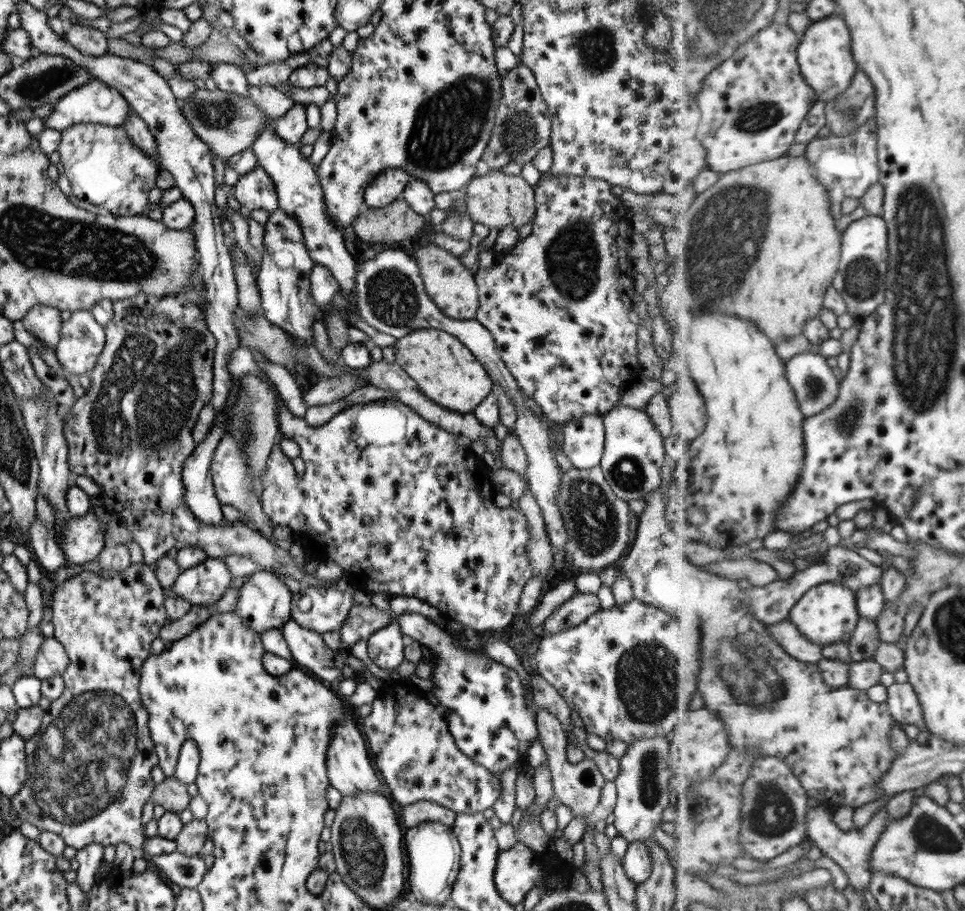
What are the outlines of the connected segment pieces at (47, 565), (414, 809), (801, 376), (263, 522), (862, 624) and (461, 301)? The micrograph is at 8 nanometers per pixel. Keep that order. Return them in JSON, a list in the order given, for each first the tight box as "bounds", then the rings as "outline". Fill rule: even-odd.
[{"bounds":[26,512,67,574],"outline":[[[35,512],[35,517],[32,518],[31,524],[28,526],[28,532],[26,533],[28,535],[28,544],[30,545],[31,550],[33,551],[33,559],[35,560],[35,562],[37,562],[38,566],[44,568],[47,573],[49,572],[51,574],[54,574],[58,568],[67,565],[66,558],[64,557],[62,550],[59,548],[54,536],[44,526],[45,523],[41,522],[39,518],[36,517]]]},{"bounds":[401,801,456,829],"outline":[[[419,801],[401,808],[401,822],[407,829],[423,822],[440,823],[451,827],[456,813],[430,801]]]},{"bounds":[786,352,841,417],"outline":[[[803,352],[786,360],[786,370],[806,417],[821,414],[836,402],[841,381],[837,380],[827,357]]]},{"bounds":[210,435,273,538],"outline":[[[226,435],[221,437],[220,442],[217,442],[217,446],[215,446],[213,458],[211,458],[210,473],[214,495],[219,504],[236,508],[240,514],[240,523],[251,526],[264,537],[270,538],[273,528],[269,524],[268,516],[262,511],[259,501],[259,491],[255,489],[255,486],[250,484],[245,455],[241,451],[241,445],[237,445],[237,441],[233,441],[233,439]]]},{"bounds":[849,617,882,661],"outline":[[[861,617],[856,631],[849,640],[853,661],[871,660],[882,643],[878,624],[875,620]]]},{"bounds":[412,243,479,320],"outline":[[[435,243],[417,245],[412,257],[416,262],[425,294],[437,305],[439,311],[453,320],[473,320],[479,308],[476,284],[474,276],[463,266],[458,257]]]}]

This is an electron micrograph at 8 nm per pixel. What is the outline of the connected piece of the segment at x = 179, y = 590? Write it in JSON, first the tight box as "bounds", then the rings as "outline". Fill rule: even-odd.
{"bounds":[164,560,232,606],"outline":[[[205,560],[201,564],[195,565],[193,568],[182,570],[173,582],[171,588],[164,590],[164,597],[178,596],[186,600],[189,604],[197,606],[199,604],[207,606],[217,602],[225,590],[231,586],[232,576],[226,569],[226,564],[223,560]]]}

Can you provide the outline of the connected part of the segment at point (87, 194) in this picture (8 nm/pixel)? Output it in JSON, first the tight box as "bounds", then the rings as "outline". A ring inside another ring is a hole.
{"bounds":[56,123,158,216],"outline":[[[79,123],[60,131],[56,148],[70,192],[106,214],[118,216],[142,215],[147,210],[147,190],[156,186],[158,162],[141,152],[122,127]]]}

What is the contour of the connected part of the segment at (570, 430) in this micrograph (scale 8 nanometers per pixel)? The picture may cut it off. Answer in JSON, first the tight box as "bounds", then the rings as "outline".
{"bounds":[561,414,604,470],"outline":[[[584,414],[561,425],[562,454],[579,470],[597,466],[603,454],[604,428],[600,415]]]}

